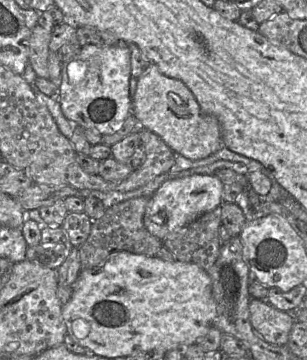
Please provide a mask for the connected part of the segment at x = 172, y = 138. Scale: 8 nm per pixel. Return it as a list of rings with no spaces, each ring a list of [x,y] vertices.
[[[155,64],[137,79],[132,115],[141,127],[156,134],[172,151],[187,159],[205,159],[223,148],[218,119],[202,111],[192,91],[181,80],[165,76]]]

